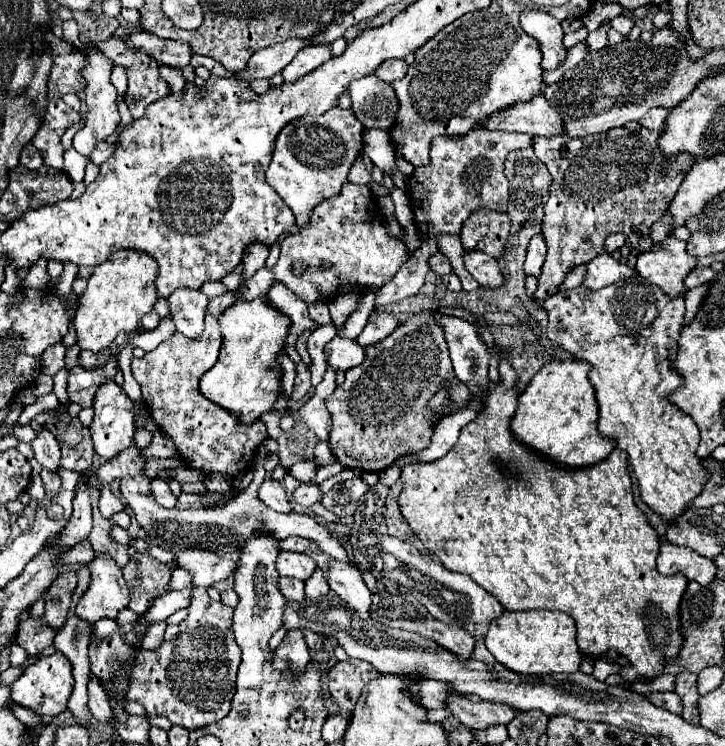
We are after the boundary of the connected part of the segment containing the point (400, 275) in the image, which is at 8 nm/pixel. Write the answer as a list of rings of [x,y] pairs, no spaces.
[[[475,129],[465,137],[437,137],[431,145],[431,163],[425,167],[417,167],[411,177],[407,177],[409,185],[409,201],[415,213],[415,225],[419,235],[423,237],[423,245],[409,257],[405,265],[395,273],[395,277],[377,293],[375,307],[383,307],[395,301],[401,301],[409,295],[415,295],[429,271],[429,257],[437,253],[435,237],[439,233],[461,231],[463,221],[477,209],[493,209],[507,211],[509,201],[509,181],[503,175],[503,163],[507,155],[515,149],[528,148],[531,135],[526,133],[501,133]]]

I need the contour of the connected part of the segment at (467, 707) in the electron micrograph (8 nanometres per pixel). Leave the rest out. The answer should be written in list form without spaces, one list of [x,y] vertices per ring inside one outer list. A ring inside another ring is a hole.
[[[463,695],[449,697],[449,703],[445,709],[451,711],[469,729],[487,729],[493,725],[507,725],[517,715],[517,709],[509,709],[509,705],[501,705],[493,701],[471,703]]]

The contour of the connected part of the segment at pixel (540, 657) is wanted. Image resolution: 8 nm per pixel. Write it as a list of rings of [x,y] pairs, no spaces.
[[[503,611],[503,615],[489,625],[485,647],[501,665],[521,675],[575,673],[581,665],[581,653],[575,643],[575,623],[561,611]]]

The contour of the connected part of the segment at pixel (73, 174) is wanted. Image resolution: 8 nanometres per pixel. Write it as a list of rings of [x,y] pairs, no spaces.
[[[67,149],[65,151],[65,169],[63,171],[71,177],[71,181],[83,181],[87,163],[89,163],[89,159],[83,157],[79,151]]]

